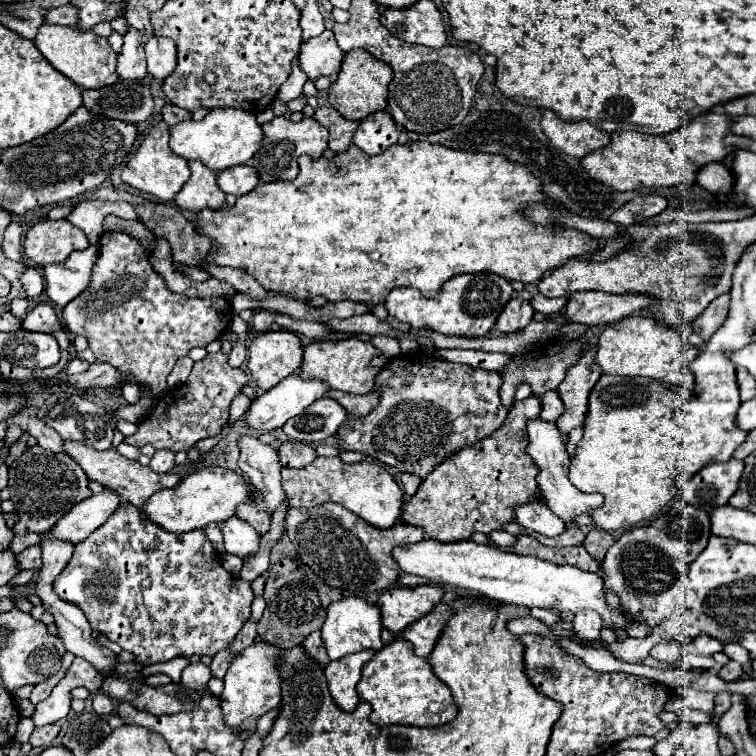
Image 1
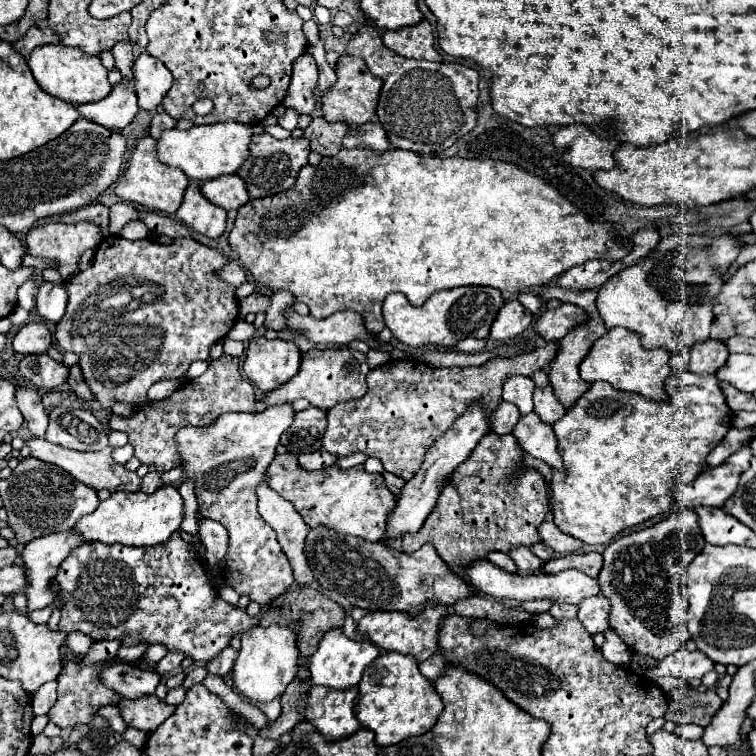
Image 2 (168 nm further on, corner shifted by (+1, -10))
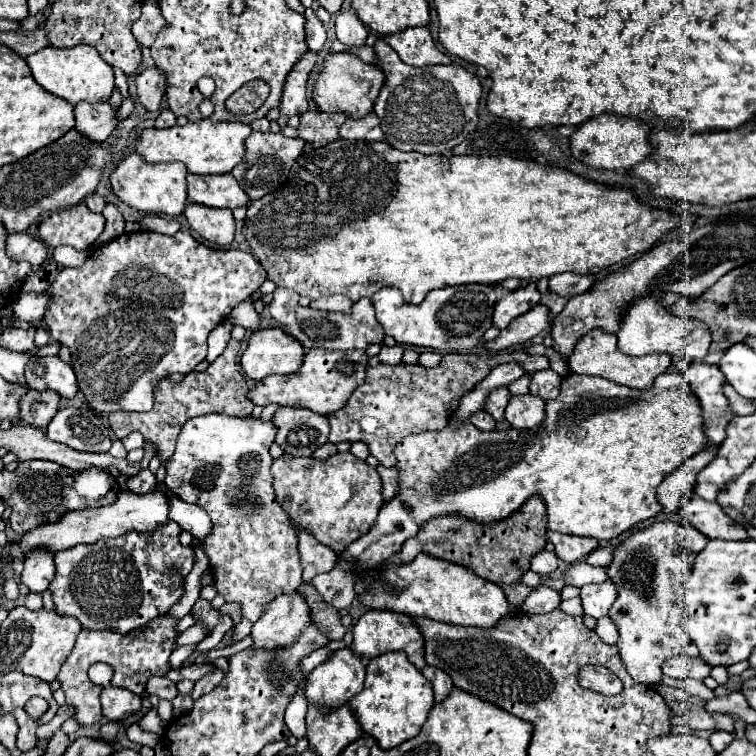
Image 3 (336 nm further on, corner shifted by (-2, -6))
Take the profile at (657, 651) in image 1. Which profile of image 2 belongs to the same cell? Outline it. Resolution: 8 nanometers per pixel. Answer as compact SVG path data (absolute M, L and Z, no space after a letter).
M683 508L683 510L663 518L663 522L657 522L649 528L643 528L639 532L631 532L627 536L613 540L605 548L605 552L603 552L605 564L603 564L603 570L597 580L601 586L601 594L611 600L609 624L627 644L632 654L650 656L660 662L665 656L679 650L689 640L689 632L687 632L685 620L683 620L687 614L687 600L683 598L681 582L683 582L683 574L685 574L687 566L701 552L703 544L705 544L705 540L703 540L703 534L699 532L695 512Z

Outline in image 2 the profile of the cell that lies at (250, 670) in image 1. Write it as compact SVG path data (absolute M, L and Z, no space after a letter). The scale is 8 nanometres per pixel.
M271 624L267 628L257 626L241 634L241 650L233 666L233 680L245 698L269 702L285 692L287 684L297 674L297 666L299 666L297 636L289 632L289 628L277 624Z

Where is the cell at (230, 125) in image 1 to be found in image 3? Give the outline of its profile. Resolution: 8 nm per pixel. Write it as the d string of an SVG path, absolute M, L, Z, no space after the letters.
M210 118L188 122L186 126L172 126L166 130L148 128L142 132L136 152L142 154L148 162L174 162L180 160L186 164L192 174L226 174L246 154L246 138L252 134L252 128L244 122L212 122Z

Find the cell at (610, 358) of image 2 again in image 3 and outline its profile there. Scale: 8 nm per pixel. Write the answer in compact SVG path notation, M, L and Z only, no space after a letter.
M594 328L586 336L578 340L574 346L574 352L568 358L570 370L576 374L588 374L588 376L600 376L606 380L612 380L616 384L624 384L638 390L648 390L654 384L654 378L668 370L670 356L666 354L646 354L642 358L630 358L616 348L616 336L610 332L604 332L600 328Z

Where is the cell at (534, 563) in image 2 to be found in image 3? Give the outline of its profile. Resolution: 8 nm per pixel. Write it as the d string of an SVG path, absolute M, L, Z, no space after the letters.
M542 550L530 558L530 570L536 574L550 574L558 568L558 558L554 552Z

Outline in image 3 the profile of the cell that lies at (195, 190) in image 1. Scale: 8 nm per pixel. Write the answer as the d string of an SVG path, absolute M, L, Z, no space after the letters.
M188 202L184 216L192 230L202 238L228 246L234 240L234 216L228 208L206 208L196 202Z

